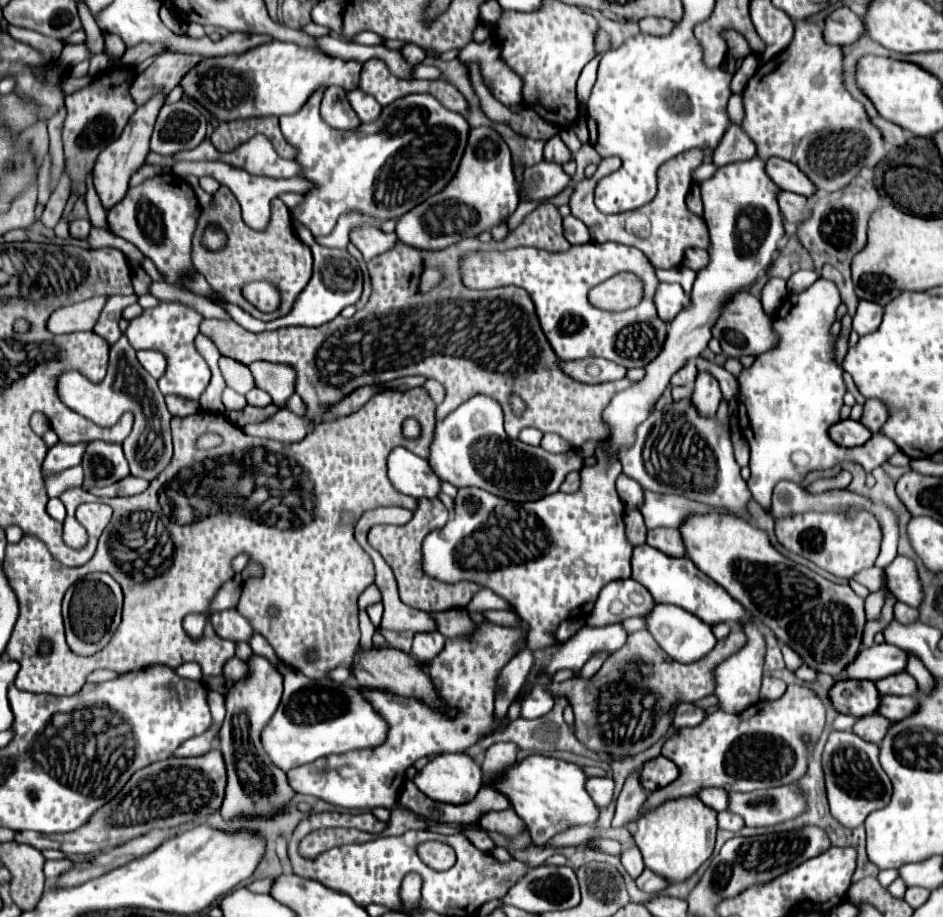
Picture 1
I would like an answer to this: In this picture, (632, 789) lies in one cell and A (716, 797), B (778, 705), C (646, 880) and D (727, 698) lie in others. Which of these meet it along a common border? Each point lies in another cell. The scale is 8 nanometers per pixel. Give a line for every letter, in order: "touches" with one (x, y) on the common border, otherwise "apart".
A: apart
B: touches (644, 803)
C: apart
D: apart

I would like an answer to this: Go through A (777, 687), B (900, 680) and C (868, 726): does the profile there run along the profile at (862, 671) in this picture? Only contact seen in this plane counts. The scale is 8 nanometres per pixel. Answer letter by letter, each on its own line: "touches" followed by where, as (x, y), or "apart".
A: apart
B: touches (889, 675)
C: apart

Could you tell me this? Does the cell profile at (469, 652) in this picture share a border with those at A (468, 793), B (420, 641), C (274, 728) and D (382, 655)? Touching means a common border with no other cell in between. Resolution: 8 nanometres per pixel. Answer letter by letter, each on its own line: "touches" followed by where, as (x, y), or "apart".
A: touches (451, 752)
B: touches (436, 654)
C: touches (353, 749)
D: touches (411, 696)

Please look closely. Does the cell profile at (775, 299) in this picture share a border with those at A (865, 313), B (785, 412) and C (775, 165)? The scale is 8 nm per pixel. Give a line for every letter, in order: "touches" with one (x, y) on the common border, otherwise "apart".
A: apart
B: touches (780, 306)
C: apart

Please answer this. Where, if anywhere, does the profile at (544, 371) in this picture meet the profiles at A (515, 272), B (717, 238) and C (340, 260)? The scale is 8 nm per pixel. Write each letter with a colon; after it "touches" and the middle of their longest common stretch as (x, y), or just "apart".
A: touches (513, 285)
B: touches (606, 406)
C: touches (281, 327)

